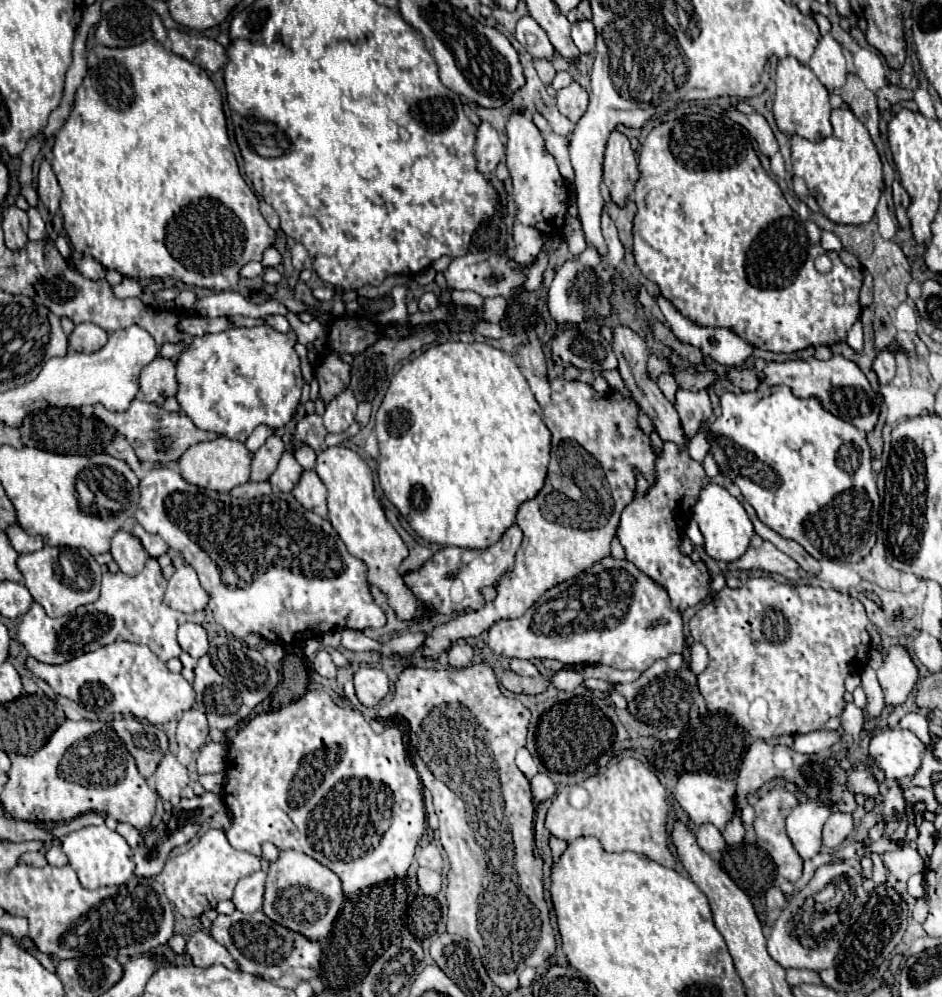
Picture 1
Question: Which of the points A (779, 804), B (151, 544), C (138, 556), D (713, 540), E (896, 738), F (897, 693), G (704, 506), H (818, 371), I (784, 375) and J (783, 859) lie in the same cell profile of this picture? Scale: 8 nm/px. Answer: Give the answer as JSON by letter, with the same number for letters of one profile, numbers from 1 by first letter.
{"A":1,"B":2,"C":3,"D":4,"E":5,"F":6,"G":4,"H":7,"I":7,"J":1}

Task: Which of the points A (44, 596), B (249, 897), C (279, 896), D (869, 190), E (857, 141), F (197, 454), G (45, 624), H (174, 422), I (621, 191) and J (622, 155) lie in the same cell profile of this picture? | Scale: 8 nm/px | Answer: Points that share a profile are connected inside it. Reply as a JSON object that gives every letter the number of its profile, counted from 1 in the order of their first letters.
{"A":1,"B":2,"C":3,"D":4,"E":4,"F":5,"G":6,"H":7,"I":8,"J":8}

